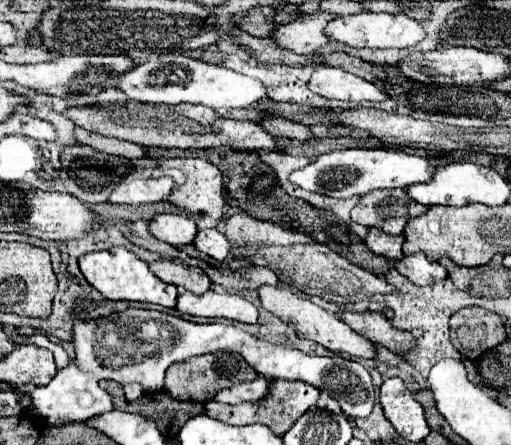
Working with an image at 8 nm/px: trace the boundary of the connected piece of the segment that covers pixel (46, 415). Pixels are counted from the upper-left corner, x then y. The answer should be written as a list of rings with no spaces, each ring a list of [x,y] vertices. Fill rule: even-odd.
[[[127,308],[105,318],[75,320],[73,346],[75,358],[65,368],[61,368],[47,386],[35,388],[31,392],[33,416],[45,420],[45,426],[55,428],[83,422],[91,416],[113,410],[109,394],[99,386],[101,380],[139,382],[145,392],[159,392],[163,390],[163,376],[171,362],[181,362],[211,350],[239,350],[247,364],[267,380],[301,380],[313,384],[319,390],[327,390],[329,396],[339,402],[345,416],[351,418],[369,416],[375,404],[371,376],[359,362],[343,360],[339,356],[307,356],[299,350],[259,340],[223,322],[193,324],[155,310]]]

